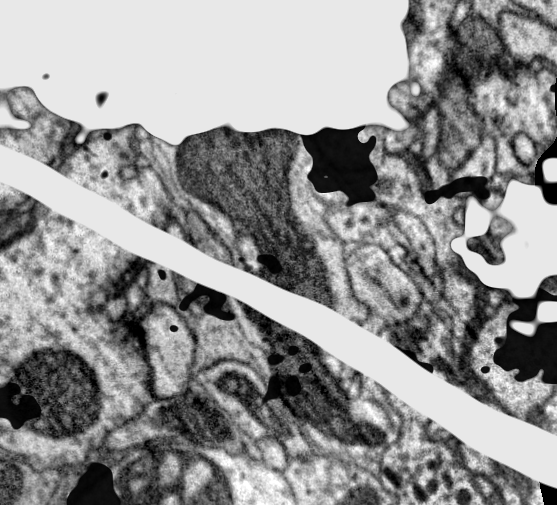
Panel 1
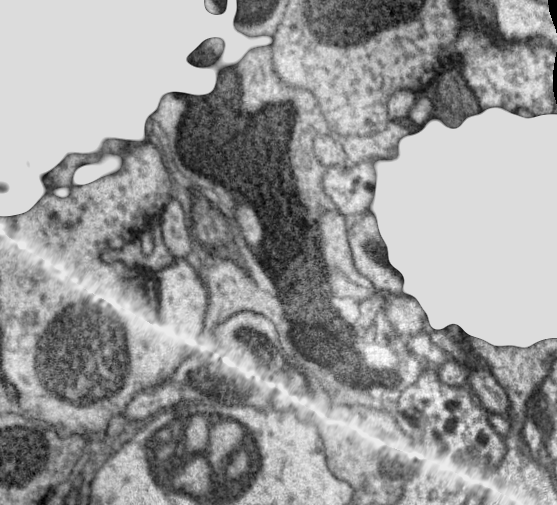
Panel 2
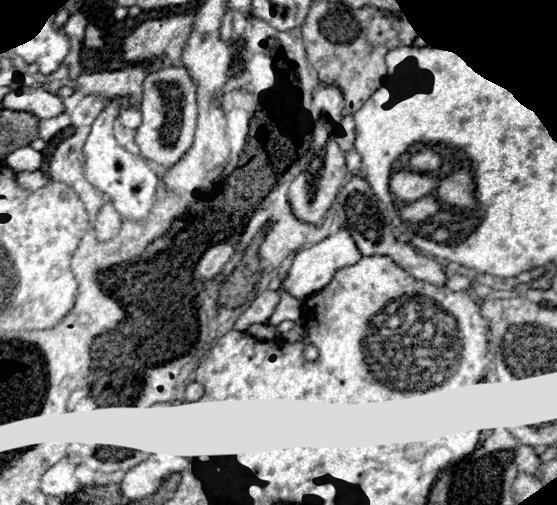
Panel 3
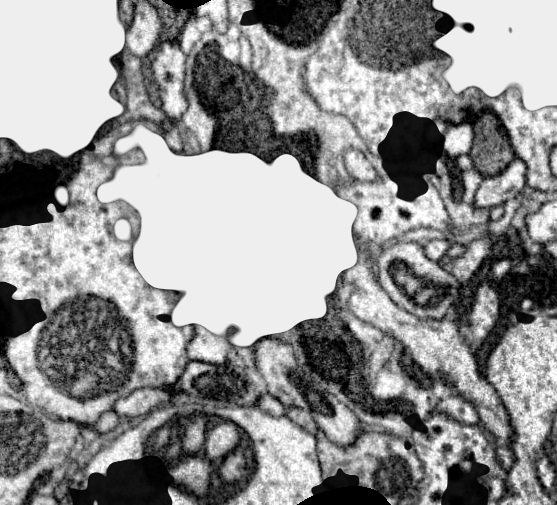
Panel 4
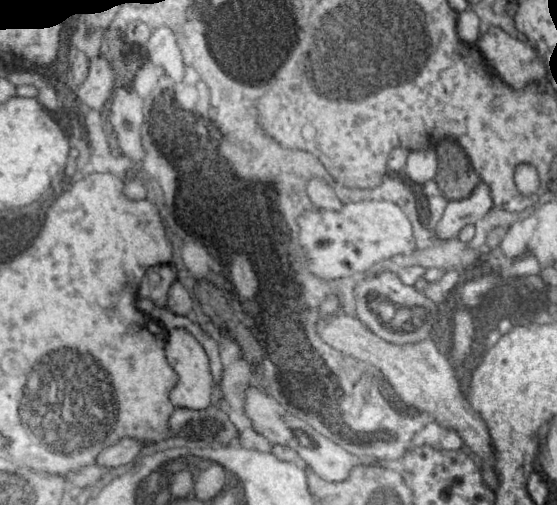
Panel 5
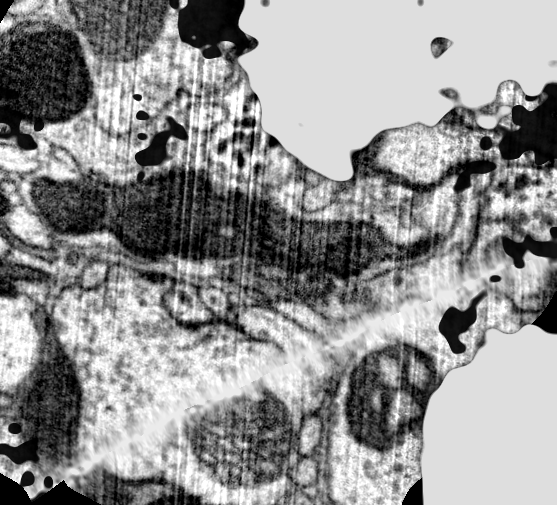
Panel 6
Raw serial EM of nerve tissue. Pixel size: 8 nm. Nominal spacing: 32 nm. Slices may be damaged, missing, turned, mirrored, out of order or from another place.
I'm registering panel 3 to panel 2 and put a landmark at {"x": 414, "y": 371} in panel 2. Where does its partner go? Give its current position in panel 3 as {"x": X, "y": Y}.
{"x": 253, "y": 28}

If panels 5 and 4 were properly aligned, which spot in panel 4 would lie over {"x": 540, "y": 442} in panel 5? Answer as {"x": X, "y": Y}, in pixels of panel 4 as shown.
{"x": 554, "y": 425}

